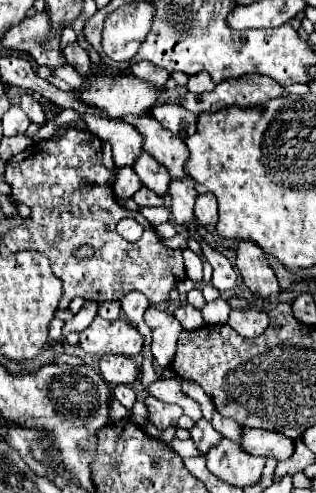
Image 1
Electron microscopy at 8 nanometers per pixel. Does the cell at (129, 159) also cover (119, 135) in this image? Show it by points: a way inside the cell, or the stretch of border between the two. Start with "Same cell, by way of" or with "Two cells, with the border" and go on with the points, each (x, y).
Same cell, by way of (123, 149)

